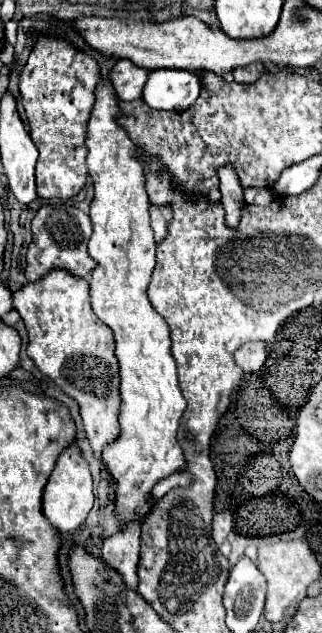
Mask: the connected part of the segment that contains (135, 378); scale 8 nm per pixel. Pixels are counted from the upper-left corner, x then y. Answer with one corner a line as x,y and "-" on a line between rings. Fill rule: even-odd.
110,80
100,82
96,90
96,104
88,122
88,172
94,182
94,200
90,204
90,220
94,226
94,234
88,242
90,256
98,262
98,266
90,272
90,298
92,310
112,332
116,340
116,358
120,366
120,434
118,438
104,446
102,462
106,464
108,472
116,482
116,500
114,500
114,514
120,524
120,530
130,522
144,522
144,518
152,512
154,500
150,500
150,492
162,478
180,472
186,468
184,452
176,440
176,430
180,418
186,410
186,400
178,388
176,378
176,362
170,354
170,330
168,324
152,310
152,304
146,296
146,288
156,264
156,242
150,228
150,200
144,190
144,174
142,166
136,162
134,152
136,146
130,142
126,130
122,130
114,118
118,116
118,98
114,98
114,88

